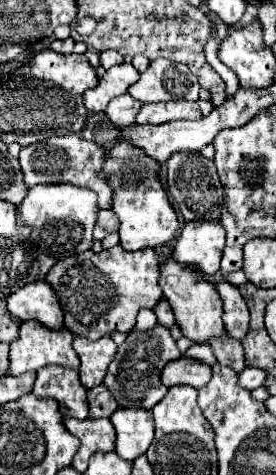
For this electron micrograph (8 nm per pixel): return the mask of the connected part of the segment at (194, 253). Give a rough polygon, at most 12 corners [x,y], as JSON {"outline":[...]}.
{"outline":[[219,220],[185,222],[173,258],[215,274],[225,248]]}

